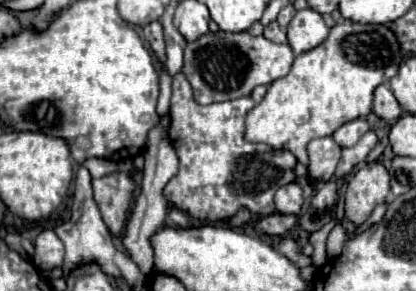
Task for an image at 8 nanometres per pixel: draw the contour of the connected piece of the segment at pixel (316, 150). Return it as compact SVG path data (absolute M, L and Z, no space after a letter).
M320 137L310 141L308 155L310 155L310 167L308 167L310 175L316 181L330 181L340 159L340 145L336 145L332 137Z

